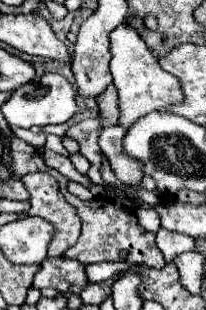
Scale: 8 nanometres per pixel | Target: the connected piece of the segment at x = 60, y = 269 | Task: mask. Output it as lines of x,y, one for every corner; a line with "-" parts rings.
50,258
42,262
42,268
36,272
32,286
38,290
44,288
56,288
58,292
72,292
80,294
88,286
86,268
78,260
62,260
62,258

